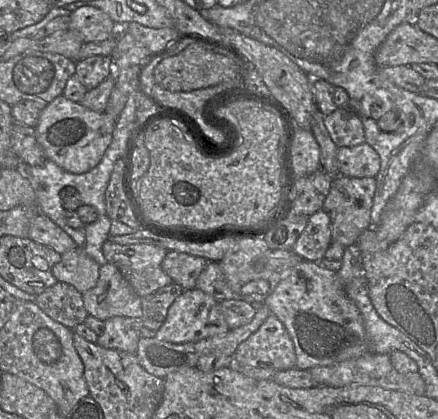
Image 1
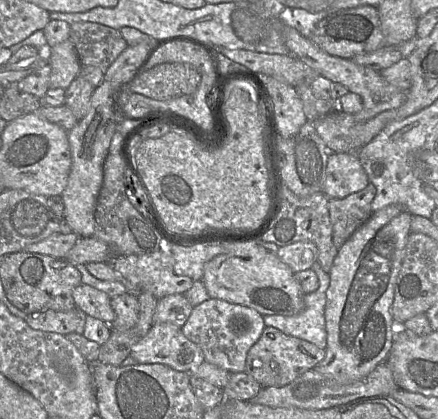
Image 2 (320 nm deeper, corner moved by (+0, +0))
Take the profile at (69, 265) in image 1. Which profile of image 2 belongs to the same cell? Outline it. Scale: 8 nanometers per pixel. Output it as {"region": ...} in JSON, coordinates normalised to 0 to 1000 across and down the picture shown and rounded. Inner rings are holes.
{"region":[[[185,675],[167,692],[171,730],[196,752],[253,773],[263,761],[263,747],[253,733],[253,709],[205,680]]]}

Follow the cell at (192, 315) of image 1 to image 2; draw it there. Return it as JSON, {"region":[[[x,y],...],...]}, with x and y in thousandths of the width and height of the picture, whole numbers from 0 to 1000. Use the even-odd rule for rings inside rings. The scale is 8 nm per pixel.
{"region":[[[352,771],[336,800],[301,828],[297,850],[315,869],[372,869],[432,890],[468,862],[459,831],[422,804],[413,780],[390,771]]]}

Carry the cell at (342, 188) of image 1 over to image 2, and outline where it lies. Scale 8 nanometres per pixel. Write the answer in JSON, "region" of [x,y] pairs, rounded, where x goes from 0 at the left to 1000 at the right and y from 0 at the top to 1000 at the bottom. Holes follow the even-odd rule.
{"region":[[[842,437],[820,458],[781,475],[751,475],[751,516],[760,547],[760,580],[774,594],[849,513],[849,480],[858,449]]]}

